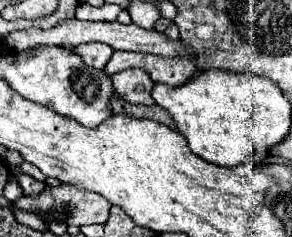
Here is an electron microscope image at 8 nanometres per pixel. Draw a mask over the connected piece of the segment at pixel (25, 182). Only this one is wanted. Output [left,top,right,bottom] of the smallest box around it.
[17,172,45,196]

